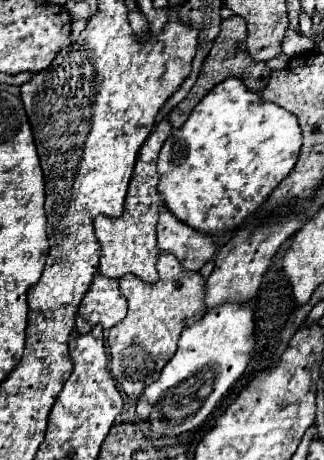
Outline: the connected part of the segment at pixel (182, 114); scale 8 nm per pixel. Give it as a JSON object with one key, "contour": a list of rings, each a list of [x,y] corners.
{"contour":[[[231,16],[231,18],[227,18],[227,20],[221,22],[221,32],[219,32],[219,36],[215,38],[215,44],[213,44],[209,56],[207,56],[205,62],[203,62],[203,68],[201,68],[201,74],[199,74],[195,86],[191,88],[191,92],[187,94],[187,98],[185,98],[181,104],[177,104],[177,106],[169,112],[169,124],[171,124],[175,130],[181,128],[181,126],[187,122],[191,110],[201,102],[201,98],[203,98],[205,94],[209,94],[209,92],[215,88],[215,84],[219,84],[219,82],[223,82],[223,80],[227,80],[227,78],[231,78],[231,76],[243,80],[243,84],[245,84],[251,92],[261,92],[261,90],[267,86],[269,76],[271,76],[271,70],[267,68],[265,62],[255,62],[255,60],[247,54],[245,40],[247,40],[247,24],[245,24],[243,18]]]}

